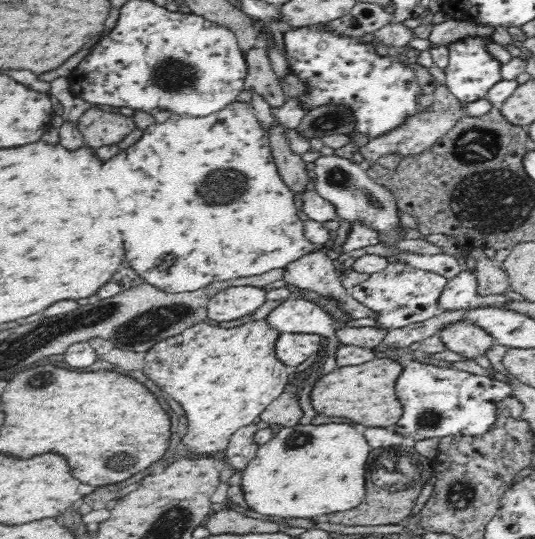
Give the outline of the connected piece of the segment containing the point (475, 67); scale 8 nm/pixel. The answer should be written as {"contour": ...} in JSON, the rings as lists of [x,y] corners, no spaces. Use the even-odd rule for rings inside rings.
{"contour":[[[468,38],[453,42],[449,45],[449,63],[444,69],[446,75],[445,86],[460,101],[466,104],[472,101],[483,99],[485,94],[501,81],[500,67],[502,62],[491,57],[485,51],[485,43],[490,38]]]}

